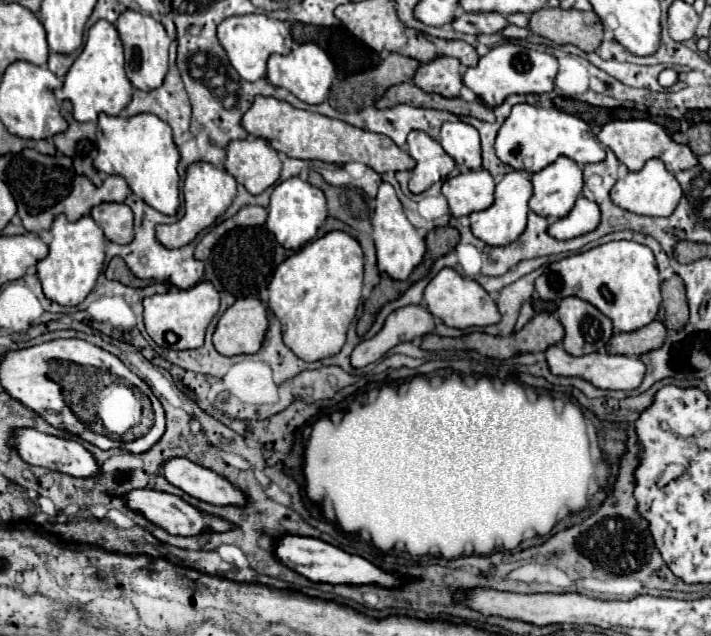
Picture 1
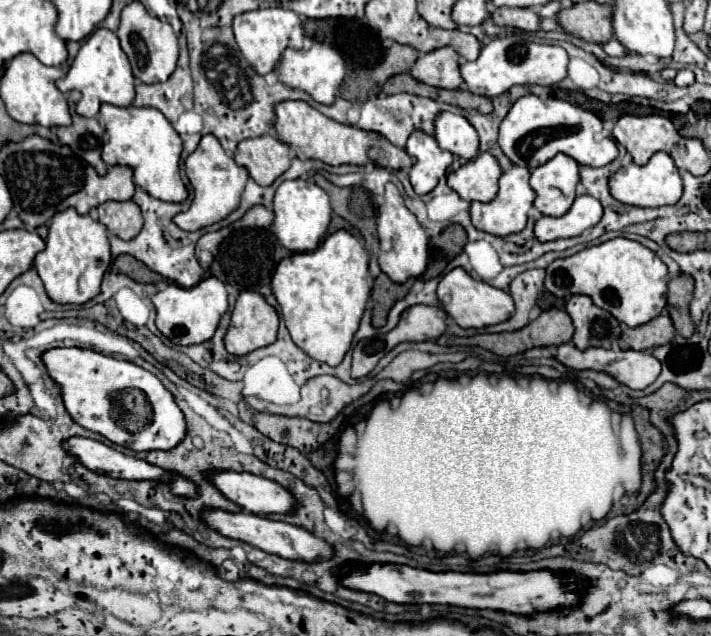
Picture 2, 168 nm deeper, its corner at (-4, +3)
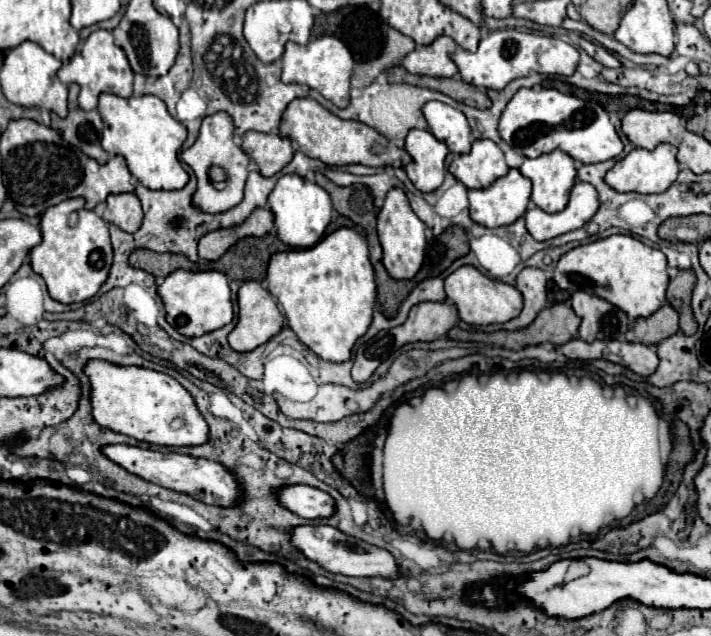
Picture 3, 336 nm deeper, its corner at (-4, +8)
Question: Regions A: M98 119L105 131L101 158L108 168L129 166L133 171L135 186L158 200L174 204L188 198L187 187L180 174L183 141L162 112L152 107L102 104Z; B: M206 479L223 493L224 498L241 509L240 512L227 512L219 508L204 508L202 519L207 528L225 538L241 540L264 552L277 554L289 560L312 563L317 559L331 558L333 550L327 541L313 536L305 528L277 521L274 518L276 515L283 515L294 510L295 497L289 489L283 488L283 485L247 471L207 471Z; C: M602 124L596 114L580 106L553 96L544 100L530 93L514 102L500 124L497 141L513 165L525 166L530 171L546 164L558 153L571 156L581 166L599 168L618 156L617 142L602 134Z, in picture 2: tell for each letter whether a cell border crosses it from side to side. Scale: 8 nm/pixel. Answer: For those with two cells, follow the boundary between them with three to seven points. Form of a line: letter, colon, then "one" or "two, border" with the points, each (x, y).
A: one
B: two, border (241, 511), (250, 511), (273, 517)
C: one

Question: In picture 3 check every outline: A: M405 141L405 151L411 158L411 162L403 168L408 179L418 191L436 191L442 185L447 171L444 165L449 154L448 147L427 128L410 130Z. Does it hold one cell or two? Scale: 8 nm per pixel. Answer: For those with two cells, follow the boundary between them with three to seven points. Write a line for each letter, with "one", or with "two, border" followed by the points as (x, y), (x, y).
A: one

